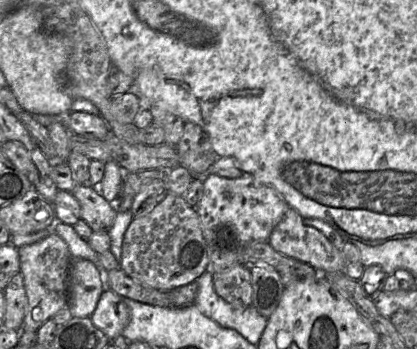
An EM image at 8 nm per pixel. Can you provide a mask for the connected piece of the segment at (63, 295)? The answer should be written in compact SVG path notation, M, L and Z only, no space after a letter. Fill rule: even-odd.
M55 232L36 243L18 248L18 253L27 295L27 310L21 331L37 332L44 322L68 308L69 272L73 258L66 242Z

